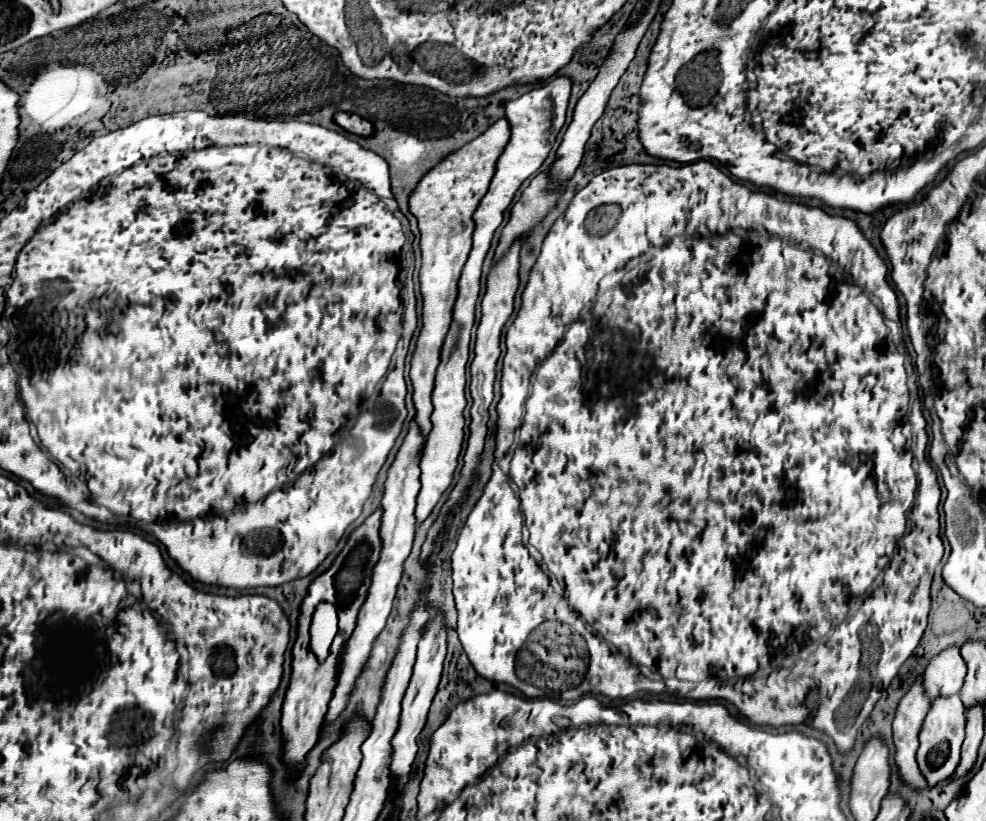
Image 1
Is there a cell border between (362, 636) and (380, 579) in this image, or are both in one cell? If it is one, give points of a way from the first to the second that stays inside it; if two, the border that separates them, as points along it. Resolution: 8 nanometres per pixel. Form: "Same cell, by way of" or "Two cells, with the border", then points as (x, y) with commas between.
Same cell, by way of (377, 608)

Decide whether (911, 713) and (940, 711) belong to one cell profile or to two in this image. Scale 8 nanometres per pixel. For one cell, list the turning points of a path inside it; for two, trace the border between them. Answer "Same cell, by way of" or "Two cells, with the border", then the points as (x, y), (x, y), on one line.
Two cells, with the border (928, 785), (919, 769), (916, 754), (919, 746), (918, 736), (921, 732), (923, 721), (929, 712), (932, 700)

